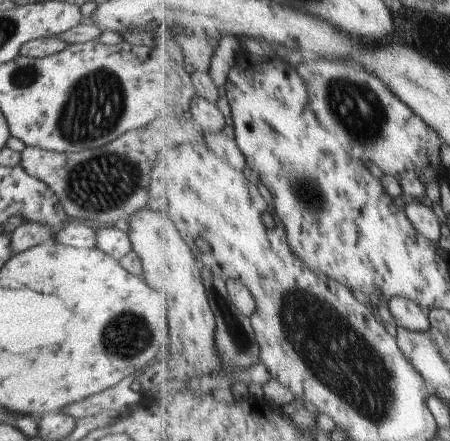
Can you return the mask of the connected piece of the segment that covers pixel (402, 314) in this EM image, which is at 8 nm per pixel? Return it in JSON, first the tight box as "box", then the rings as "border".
{"box":[390,296,433,332],"border":[[[400,296],[392,298],[390,310],[394,315],[397,325],[417,332],[427,332],[433,328],[429,312],[412,298]]]}

